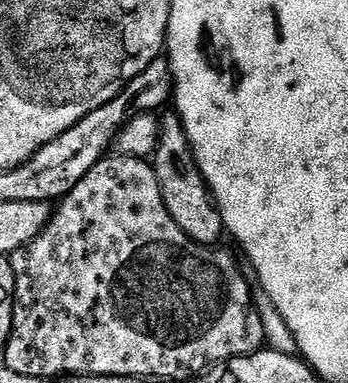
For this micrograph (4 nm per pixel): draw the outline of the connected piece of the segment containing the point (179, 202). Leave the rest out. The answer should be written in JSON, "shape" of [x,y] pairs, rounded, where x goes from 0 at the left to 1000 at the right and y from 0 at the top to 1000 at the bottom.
{"shape":[[[489,290],[460,311],[463,347],[454,355],[454,384],[437,402],[437,428],[477,546],[494,561],[494,572],[537,608],[555,629],[615,634],[626,606],[641,606],[644,590],[629,548],[598,501],[592,465],[569,441],[569,426],[557,415],[557,394],[546,386],[546,368],[534,358],[534,337],[523,329],[523,311],[509,292]]]}

